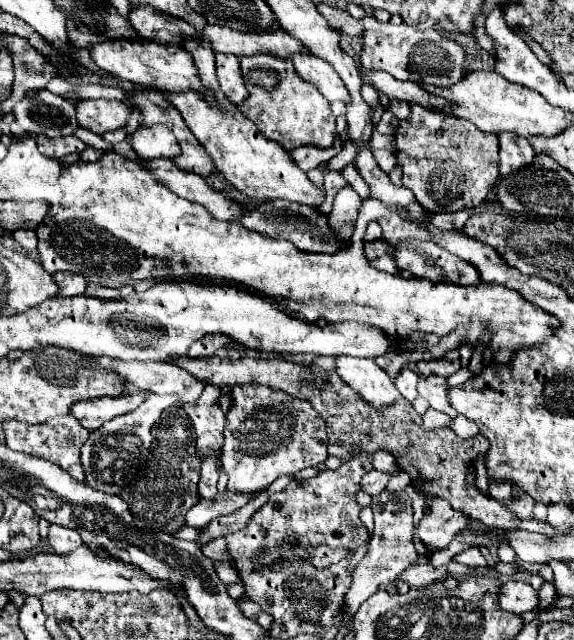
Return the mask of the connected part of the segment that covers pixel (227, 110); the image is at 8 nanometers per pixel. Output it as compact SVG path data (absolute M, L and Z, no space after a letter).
M186 37L184 49L192 53L194 63L200 71L202 87L216 93L220 109L212 109L208 103L204 103L204 97L198 91L184 91L184 93L166 93L166 97L172 101L172 105L182 113L182 119L186 121L188 129L194 133L194 137L200 141L200 145L206 149L208 155L212 155L212 161L236 191L240 191L246 197L252 199L286 199L296 201L308 207L320 207L326 199L326 191L322 187L316 187L308 175L296 165L290 151L280 147L280 143L264 139L260 135L260 129L240 113L236 105L232 105L226 95L220 91L216 81L216 69L214 69L214 51L208 43Z

